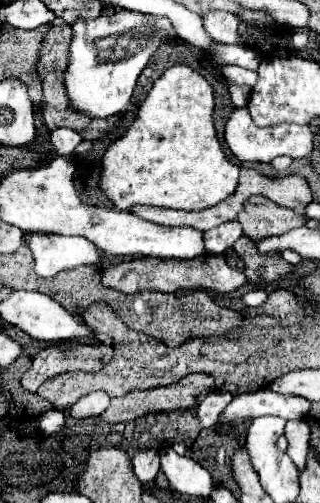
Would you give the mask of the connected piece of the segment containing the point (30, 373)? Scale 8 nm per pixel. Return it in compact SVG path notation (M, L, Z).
M62 341L44 347L34 359L32 367L22 375L22 387L36 393L38 387L60 373L68 371L88 371L98 373L104 363L112 359L112 347L108 345L82 345L76 341Z

